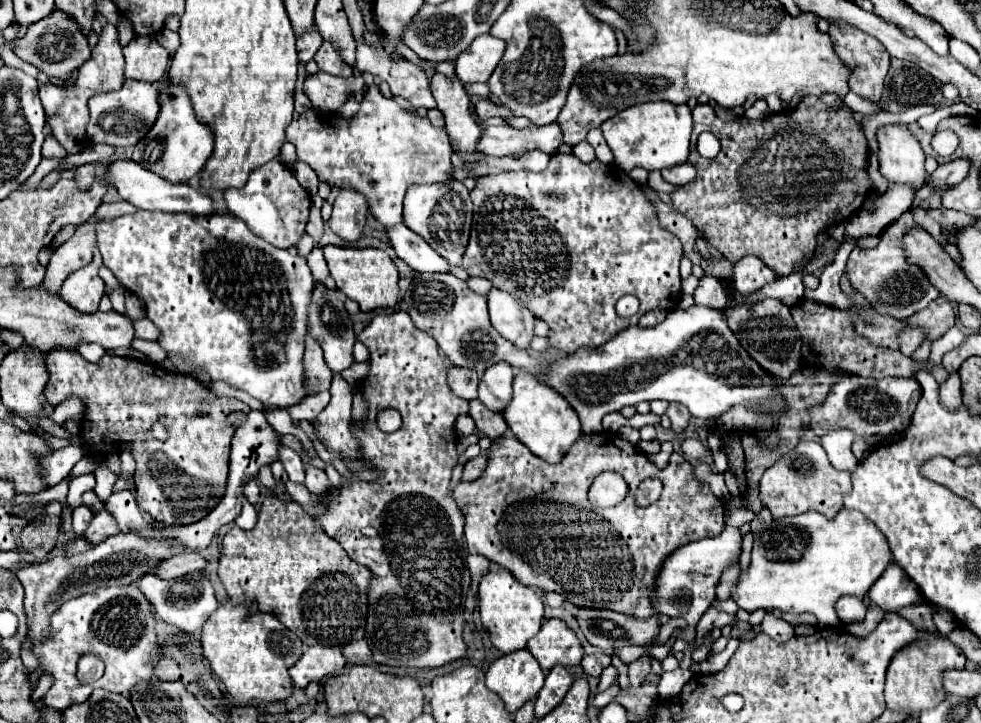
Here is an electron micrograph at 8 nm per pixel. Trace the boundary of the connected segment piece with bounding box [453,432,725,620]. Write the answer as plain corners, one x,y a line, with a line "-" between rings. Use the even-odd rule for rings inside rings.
611,432
583,434
557,464
549,464
531,454
515,436
501,436
491,446
485,472
473,482
459,482
453,490
453,498
461,504
465,514
465,540
469,554
481,554
487,560
497,562
521,584
535,586
545,592
559,592
575,606
603,606
635,616
637,620
659,616
651,594
655,592
657,576
665,558
689,542
717,536
725,528
723,500
693,476
691,464
679,452
671,454
665,468
657,468
645,454
639,454
635,446
-
605,470
619,472
629,484
629,492
627,498
613,508
595,508
587,500
587,490
595,476
-
645,478
659,478
663,482
663,492
657,502
641,508
635,504
635,490
-
549,532
553,536
545,540
545,534

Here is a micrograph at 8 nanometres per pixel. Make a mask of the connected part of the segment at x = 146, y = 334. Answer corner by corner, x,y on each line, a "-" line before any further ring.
139,318
139,320
131,320
131,322
135,328
135,338
157,340
157,328
153,326
153,322
149,322
149,318

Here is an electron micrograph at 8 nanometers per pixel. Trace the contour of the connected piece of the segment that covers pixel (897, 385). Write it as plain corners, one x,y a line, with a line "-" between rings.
837,374
837,380
831,384
827,398
821,404
809,406
809,424
807,428
821,436
827,430
851,428
857,434
889,434
901,432
909,426
917,402
921,398
921,386
915,378
863,378
853,374

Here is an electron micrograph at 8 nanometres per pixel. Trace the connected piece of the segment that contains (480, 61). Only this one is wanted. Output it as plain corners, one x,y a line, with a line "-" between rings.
481,34
461,58
455,62
455,72
461,82
487,82
495,66
505,54
507,44
491,34

